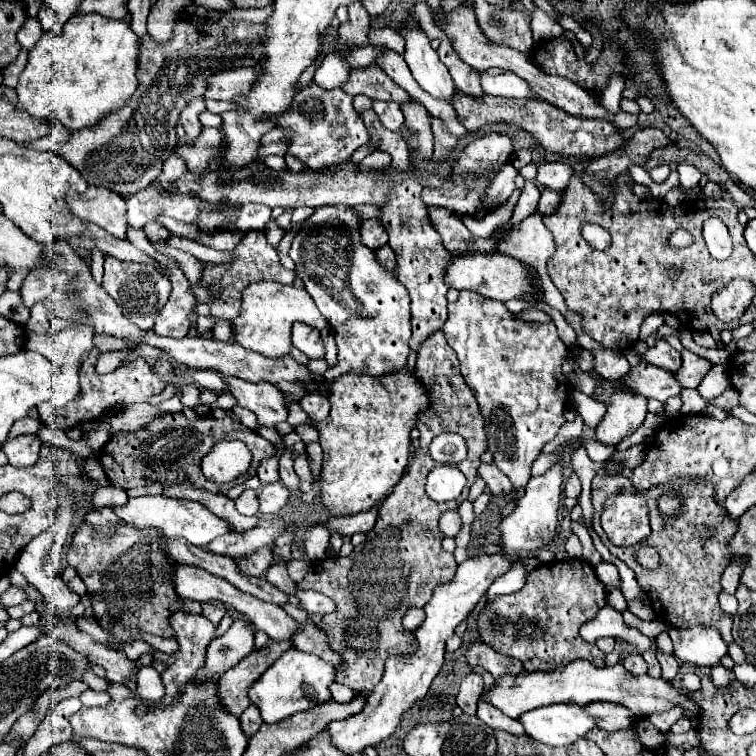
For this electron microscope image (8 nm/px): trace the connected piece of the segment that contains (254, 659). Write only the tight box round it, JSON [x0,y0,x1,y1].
[219,641,291,717]

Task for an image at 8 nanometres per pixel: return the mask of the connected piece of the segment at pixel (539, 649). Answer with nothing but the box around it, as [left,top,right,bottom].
[477,559,607,671]

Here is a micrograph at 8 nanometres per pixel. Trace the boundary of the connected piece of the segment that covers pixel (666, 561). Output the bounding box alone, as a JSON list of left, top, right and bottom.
[593,475,737,643]

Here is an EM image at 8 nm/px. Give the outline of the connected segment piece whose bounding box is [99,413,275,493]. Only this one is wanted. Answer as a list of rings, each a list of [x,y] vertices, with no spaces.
[[[165,413],[155,417],[147,427],[133,431],[133,433],[119,433],[113,435],[111,441],[107,443],[107,449],[103,447],[99,453],[99,461],[109,475],[109,481],[115,487],[121,489],[131,489],[131,487],[143,487],[151,483],[163,483],[163,485],[175,485],[175,483],[191,483],[193,487],[207,489],[211,493],[225,493],[239,481],[229,481],[229,483],[215,483],[207,479],[201,473],[201,457],[213,449],[215,443],[223,439],[241,439],[249,451],[253,451],[253,467],[247,471],[249,475],[255,475],[259,463],[265,457],[275,455],[275,447],[271,441],[263,439],[255,431],[247,429],[245,425],[233,421],[231,417],[215,419],[199,419],[199,421],[189,421],[183,413]]]

